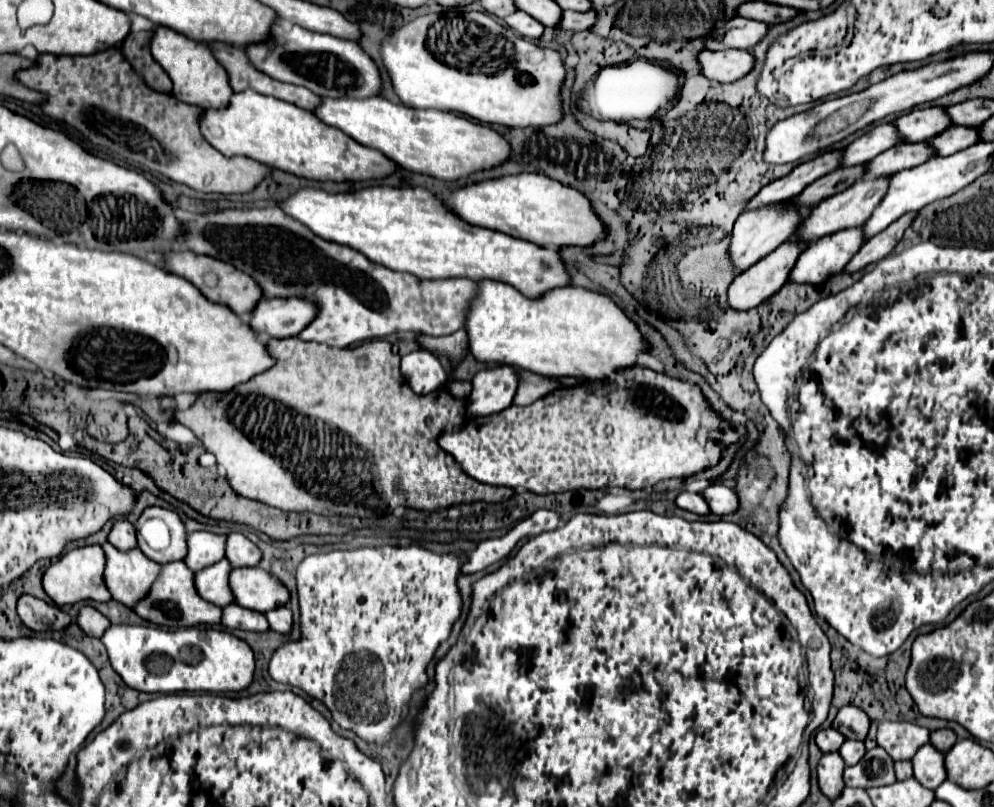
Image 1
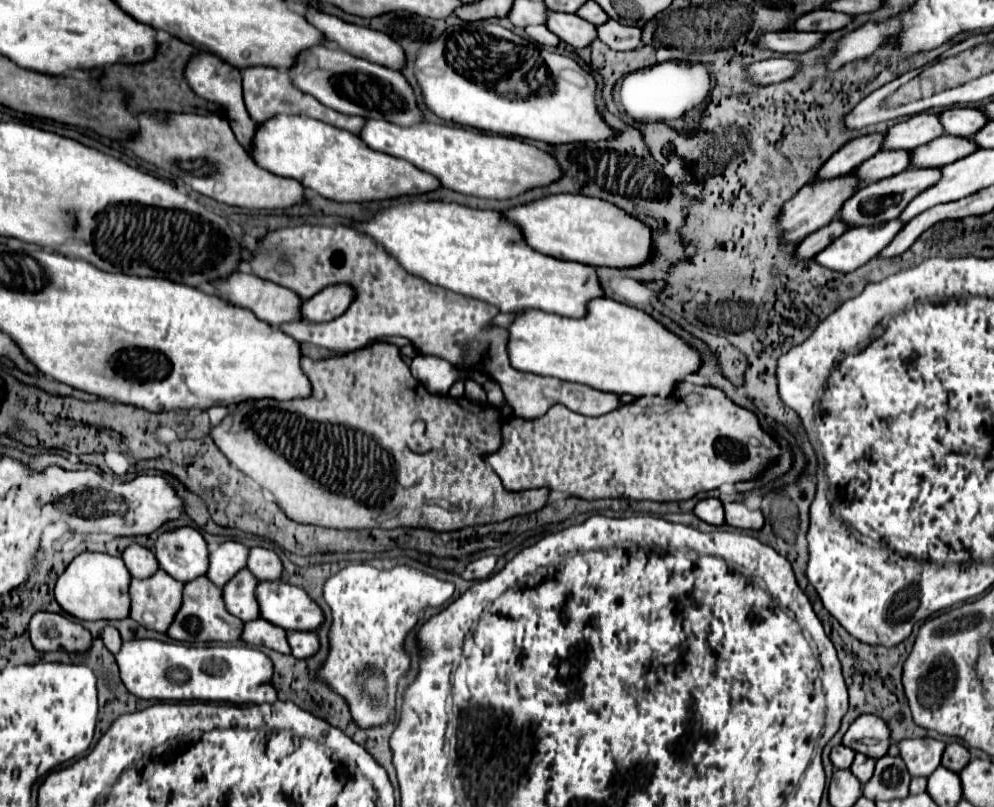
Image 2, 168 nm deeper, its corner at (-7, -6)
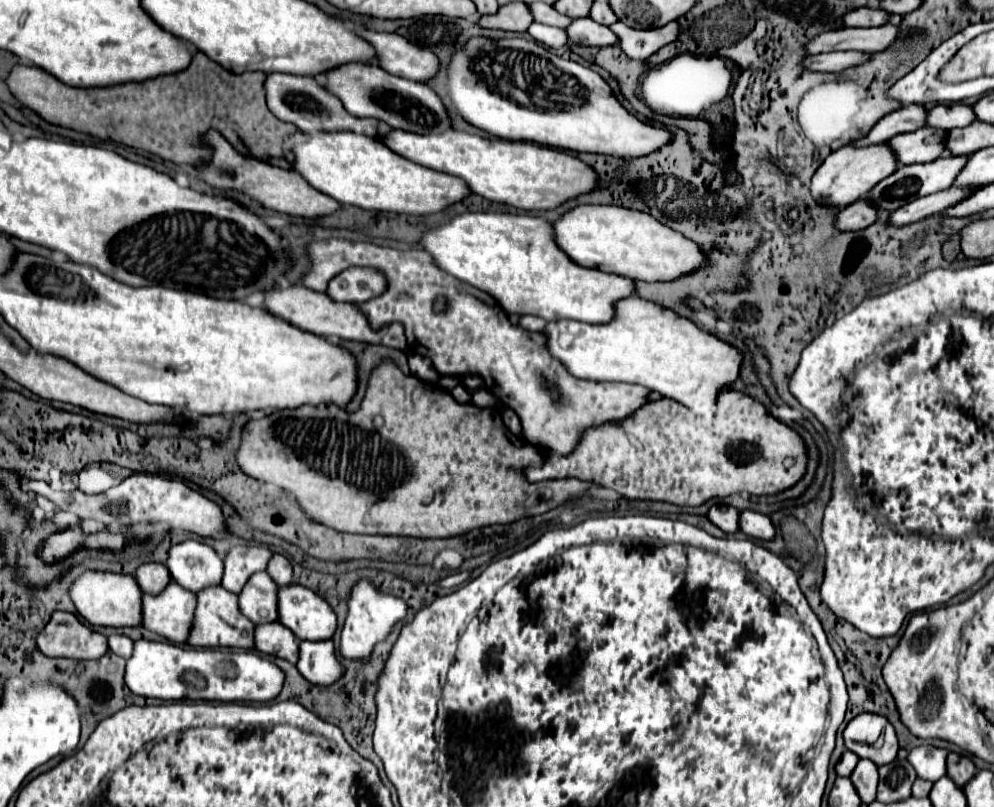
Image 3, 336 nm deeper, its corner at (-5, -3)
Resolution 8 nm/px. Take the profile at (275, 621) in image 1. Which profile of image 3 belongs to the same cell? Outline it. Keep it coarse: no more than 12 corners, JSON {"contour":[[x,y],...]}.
{"contour":[[301,641],[301,675],[321,687],[337,683],[345,667],[333,641]]}

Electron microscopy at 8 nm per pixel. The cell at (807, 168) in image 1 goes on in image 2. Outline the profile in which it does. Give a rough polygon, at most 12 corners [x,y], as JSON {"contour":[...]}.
{"contour":[[883,134],[849,140],[817,172],[817,180],[847,176],[875,156]]}

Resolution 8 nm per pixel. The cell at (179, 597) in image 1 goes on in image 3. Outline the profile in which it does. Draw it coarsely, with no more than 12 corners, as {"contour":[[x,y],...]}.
{"contour":[[197,593],[189,645],[253,649],[237,595]]}

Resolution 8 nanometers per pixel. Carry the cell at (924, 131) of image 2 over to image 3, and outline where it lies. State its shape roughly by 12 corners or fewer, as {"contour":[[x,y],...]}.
{"contour":[[943,103],[929,111],[927,125],[965,127],[975,121],[971,105]]}

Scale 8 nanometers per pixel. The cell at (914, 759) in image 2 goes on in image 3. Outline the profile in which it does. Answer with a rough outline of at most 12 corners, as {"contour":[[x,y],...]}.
{"contour":[[917,747],[907,759],[921,779],[945,775],[945,749]]}

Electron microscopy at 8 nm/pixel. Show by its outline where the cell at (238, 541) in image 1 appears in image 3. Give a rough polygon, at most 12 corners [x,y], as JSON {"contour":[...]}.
{"contour":[[273,555],[267,573],[279,587],[293,583],[293,567],[283,555]]}

